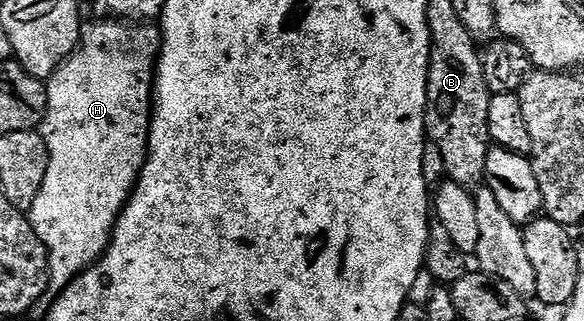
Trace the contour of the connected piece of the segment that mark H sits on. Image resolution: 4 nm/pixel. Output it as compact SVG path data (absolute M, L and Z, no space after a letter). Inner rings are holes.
M99 20L103 22L87 22L79 40L79 46L70 54L67 61L51 75L46 83L47 88L47 115L43 117L41 133L47 151L49 152L49 172L45 172L45 184L41 184L41 192L37 192L37 200L33 200L29 217L31 226L37 232L41 244L47 249L49 260L49 286L52 291L58 292L79 274L90 270L111 243L111 233L115 231L115 222L119 218L123 206L135 188L135 182L147 161L147 137L151 131L151 112L153 109L153 87L155 85L155 68L159 60L161 45L161 30L155 24L128 24L123 20Z

